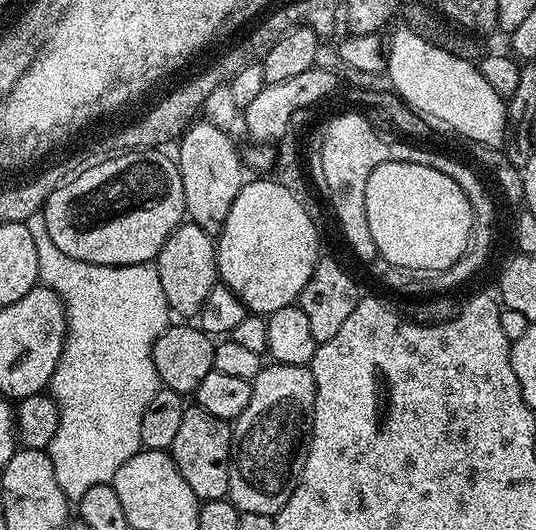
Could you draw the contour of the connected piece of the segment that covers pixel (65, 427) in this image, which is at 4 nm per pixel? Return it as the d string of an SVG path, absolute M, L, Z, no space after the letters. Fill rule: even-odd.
M44 213L31 215L27 225L35 240L35 253L39 255L37 276L40 285L54 290L65 306L65 347L47 387L58 408L58 428L47 453L55 468L55 480L59 480L59 488L63 488L70 503L76 504L89 489L95 488L95 484L112 483L115 472L119 472L119 468L123 468L123 464L127 464L127 460L131 460L131 456L143 448L139 424L143 424L143 412L147 412L147 404L151 404L158 390L162 389L155 372L153 345L170 326L171 311L167 296L163 296L163 284L159 284L156 265L87 264L55 248L47 232Z

